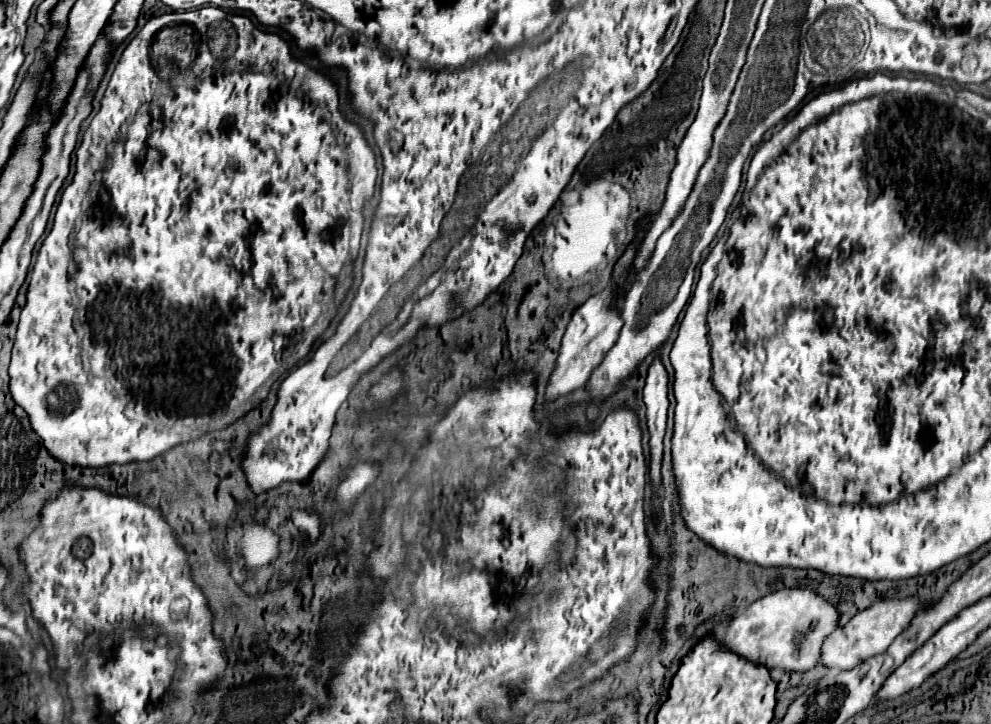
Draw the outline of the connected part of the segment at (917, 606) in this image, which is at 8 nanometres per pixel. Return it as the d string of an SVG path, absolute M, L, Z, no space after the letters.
M908 596L908 598L894 598L894 600L880 600L872 604L870 608L858 612L846 626L840 626L830 634L826 644L822 646L822 658L820 662L828 668L854 668L860 662L864 662L870 656L886 652L886 648L892 644L892 640L904 632L912 618L922 610L922 600L918 596Z

